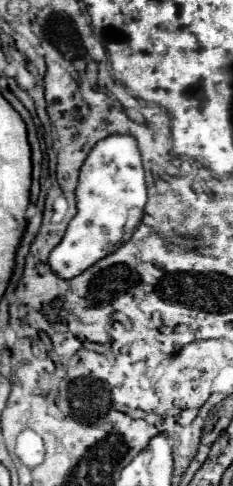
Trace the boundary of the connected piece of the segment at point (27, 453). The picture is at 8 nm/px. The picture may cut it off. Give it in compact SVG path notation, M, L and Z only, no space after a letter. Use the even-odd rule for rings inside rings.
M24 430L16 440L16 456L22 464L34 468L44 462L44 442L34 430Z

